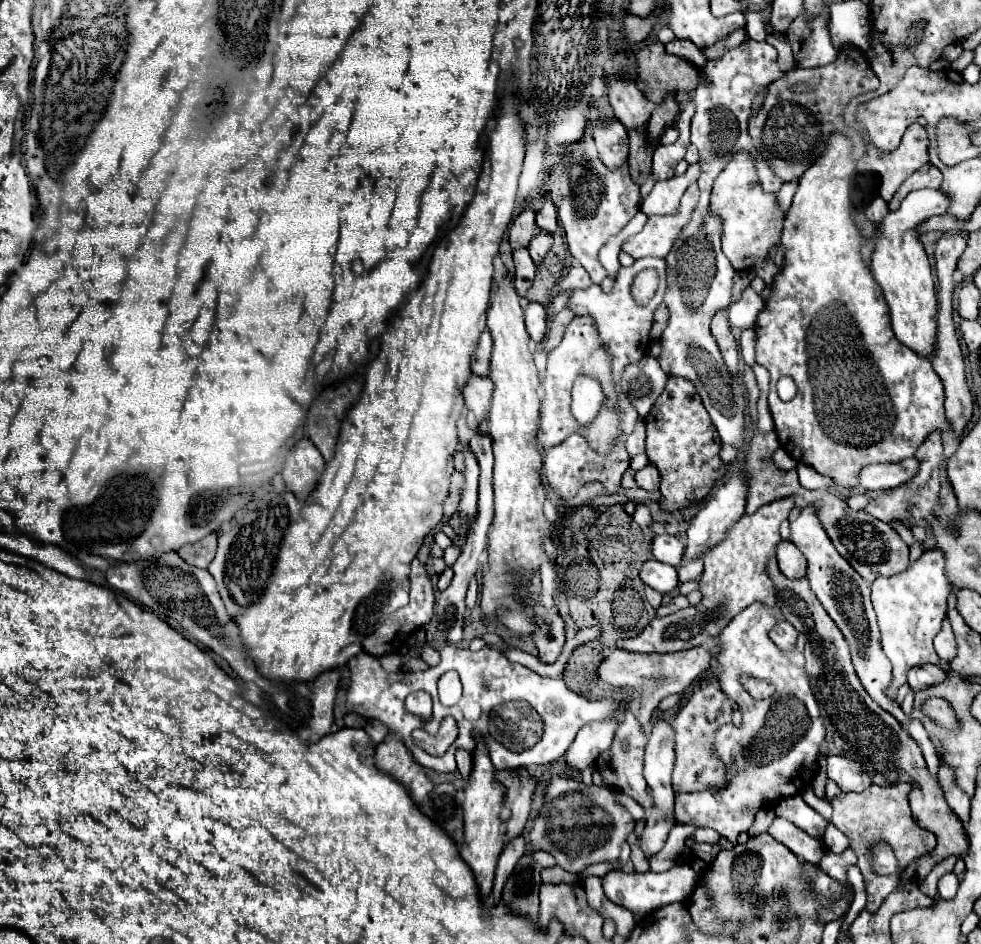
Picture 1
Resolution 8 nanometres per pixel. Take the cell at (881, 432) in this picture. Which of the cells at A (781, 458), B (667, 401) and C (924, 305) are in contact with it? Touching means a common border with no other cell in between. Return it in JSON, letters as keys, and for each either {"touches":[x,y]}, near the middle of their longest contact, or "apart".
{"A":{"touches":[789,453]},"B":"apart","C":{"touches":[890,318]}}

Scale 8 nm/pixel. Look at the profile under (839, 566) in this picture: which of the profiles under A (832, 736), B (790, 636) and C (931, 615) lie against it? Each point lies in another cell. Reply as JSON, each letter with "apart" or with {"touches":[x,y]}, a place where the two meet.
{"A":{"touches":[850,656]},"B":"apart","C":{"touches":[881,644]}}

